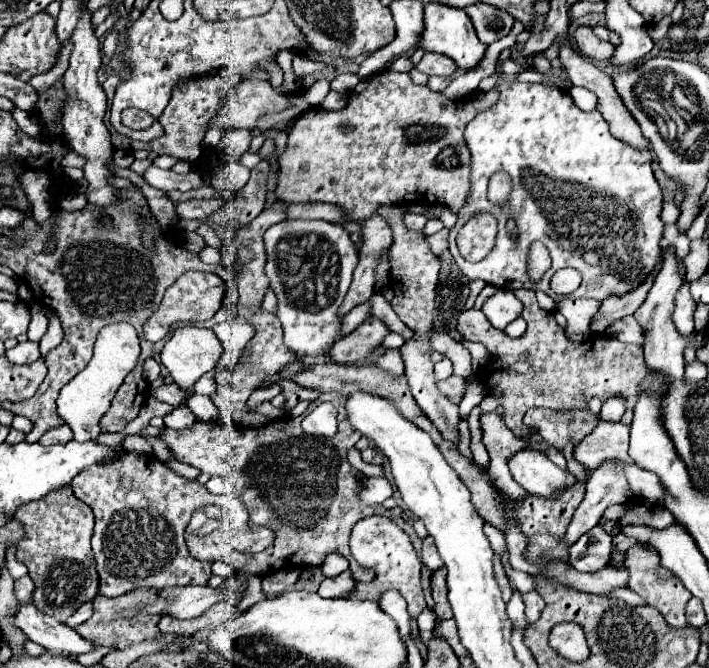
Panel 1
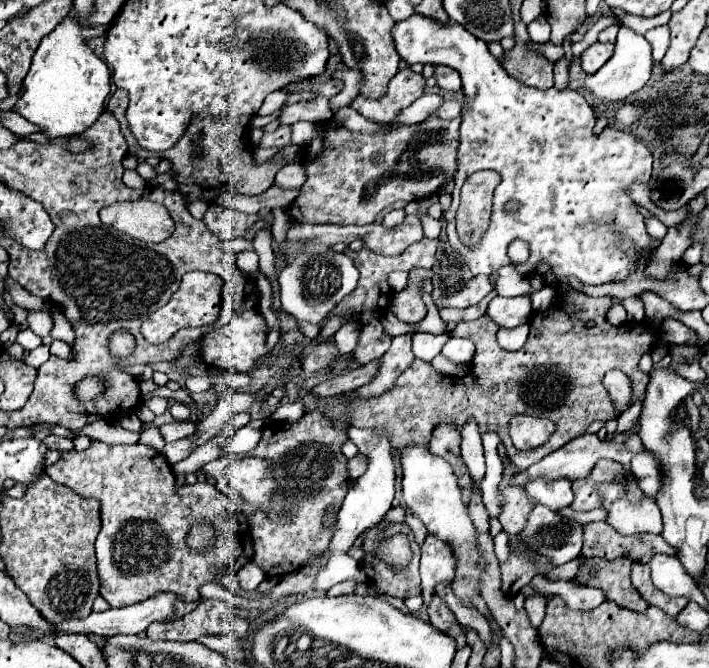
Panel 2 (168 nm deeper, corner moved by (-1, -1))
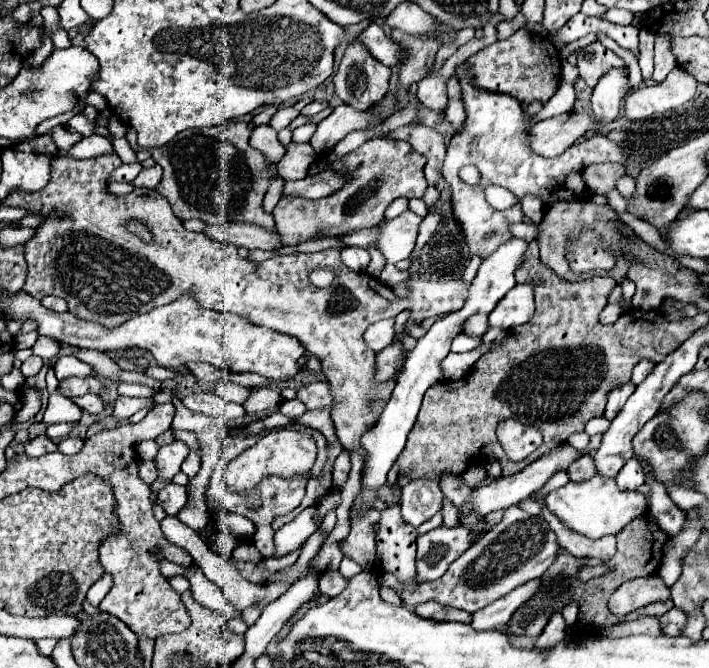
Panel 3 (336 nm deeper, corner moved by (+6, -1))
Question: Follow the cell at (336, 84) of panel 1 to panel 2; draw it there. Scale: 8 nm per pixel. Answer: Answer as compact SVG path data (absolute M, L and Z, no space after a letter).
M317 96L313 100L303 100L291 106L283 106L281 110L281 124L295 124L299 120L309 122L327 122L333 118L333 112L329 110L329 100L325 96Z

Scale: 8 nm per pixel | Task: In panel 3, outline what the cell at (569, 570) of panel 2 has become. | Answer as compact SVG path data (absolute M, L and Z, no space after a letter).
M534 578L534 580L514 588L504 598L500 598L494 604L474 612L470 626L474 630L492 630L492 628L500 630L512 618L512 614L538 592L540 586L542 586L542 578Z

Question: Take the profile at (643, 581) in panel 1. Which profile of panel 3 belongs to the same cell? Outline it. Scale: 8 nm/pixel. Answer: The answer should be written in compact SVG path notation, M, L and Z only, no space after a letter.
M658 574L634 578L630 582L624 582L610 598L608 606L616 616L624 616L628 612L638 610L640 606L646 606L650 602L662 602L670 598L668 586L662 582Z

